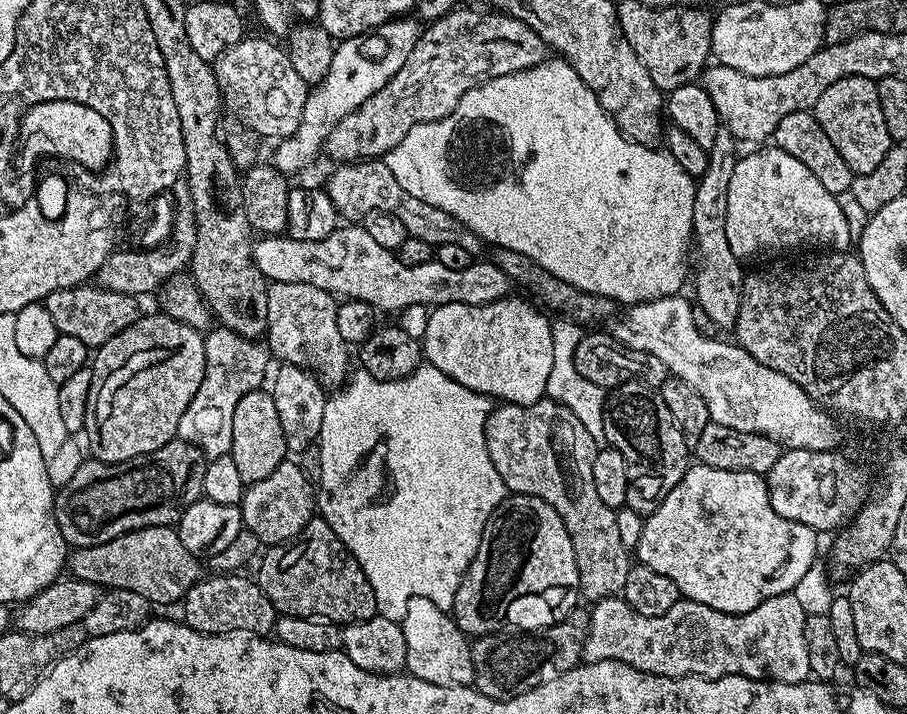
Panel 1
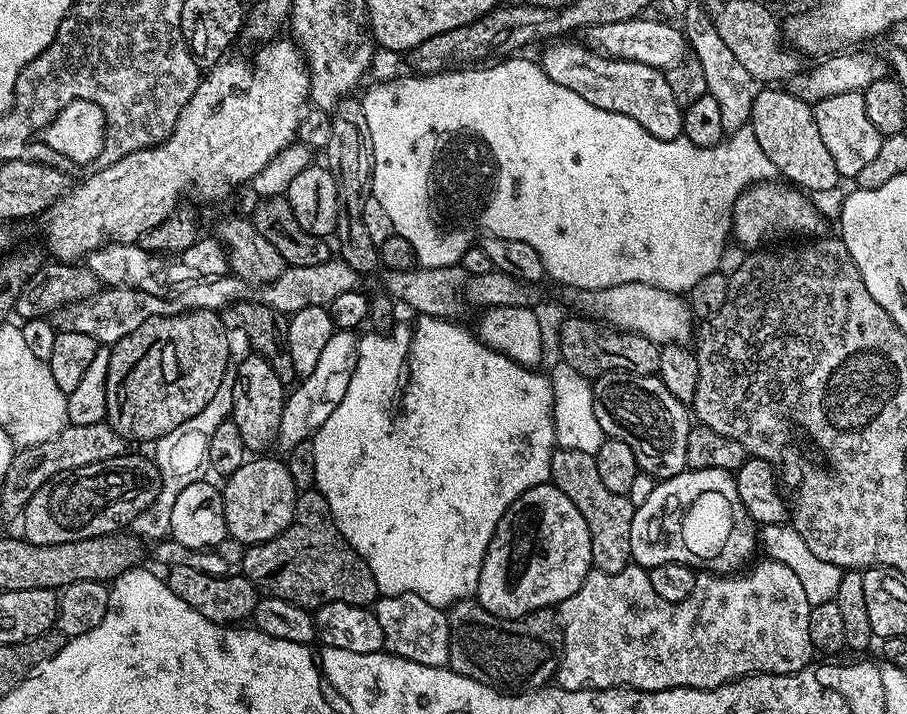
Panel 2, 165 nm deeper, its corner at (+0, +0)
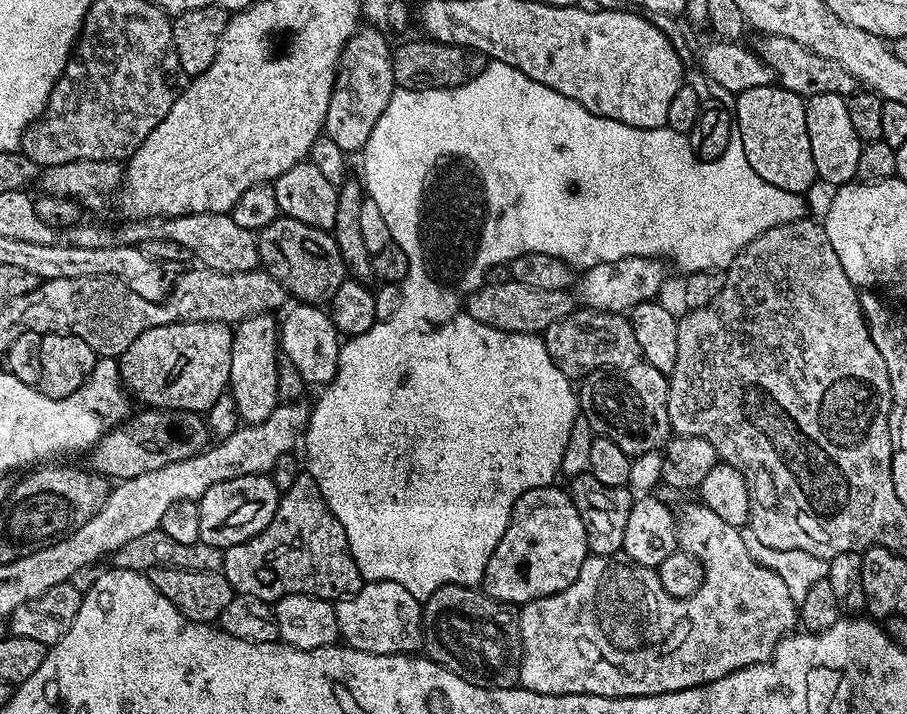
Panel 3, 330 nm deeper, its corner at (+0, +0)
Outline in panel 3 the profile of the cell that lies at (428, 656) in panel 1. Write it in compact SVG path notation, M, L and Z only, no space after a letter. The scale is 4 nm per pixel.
M373 580L365 583L364 587L351 599L345 598L335 605L338 618L338 630L341 637L348 636L347 643L358 646L363 652L370 654L416 654L421 651L424 642L424 613L421 601L406 586L398 586L398 582L386 582L385 580Z

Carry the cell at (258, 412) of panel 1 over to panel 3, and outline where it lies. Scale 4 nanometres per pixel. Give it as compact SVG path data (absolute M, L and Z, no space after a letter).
M269 313L254 314L235 325L232 333L232 349L230 350L230 378L228 388L233 402L236 404L236 412L244 424L261 424L270 418L276 405L281 403L278 398L278 320L275 315Z

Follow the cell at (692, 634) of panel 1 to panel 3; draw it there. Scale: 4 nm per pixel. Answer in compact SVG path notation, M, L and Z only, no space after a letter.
M695 502L688 508L688 512L692 516L696 516L696 545L694 545L694 551L697 558L702 562L704 567L704 581L702 586L698 586L698 590L690 598L674 598L670 594L666 594L666 590L662 590L662 582L658 582L658 574L655 568L643 568L640 564L634 564L631 562L623 562L619 564L619 559L611 556L594 556L589 554L582 562L582 570L578 570L578 578L574 582L570 582L570 586L566 586L566 590L556 592L553 596L543 596L537 600L531 600L529 604L519 605L518 608L518 623L520 626L520 679L518 681L519 687L529 688L531 692L537 692L538 694L550 694L551 696L657 696L658 694L666 694L667 692L677 692L678 690L686 690L687 688L697 688L700 684L709 684L714 682L718 678L722 678L726 674L731 672L737 672L743 668L749 668L755 664L760 664L763 660L771 660L772 652L778 646L778 642L783 640L785 636L789 635L797 627L798 624L798 604L790 596L790 590L787 589L785 577L779 576L772 569L768 569L764 565L760 565L752 558L746 550L744 543L742 542L742 534L740 529L730 526L730 522L722 522L722 518L718 518L718 514L714 514L712 510L707 508L702 502Z

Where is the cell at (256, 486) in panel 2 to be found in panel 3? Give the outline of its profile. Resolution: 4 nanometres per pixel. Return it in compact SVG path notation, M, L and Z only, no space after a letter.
M271 475L243 476L210 486L202 492L200 505L200 543L209 544L221 550L254 538L274 518L282 493L272 481Z

